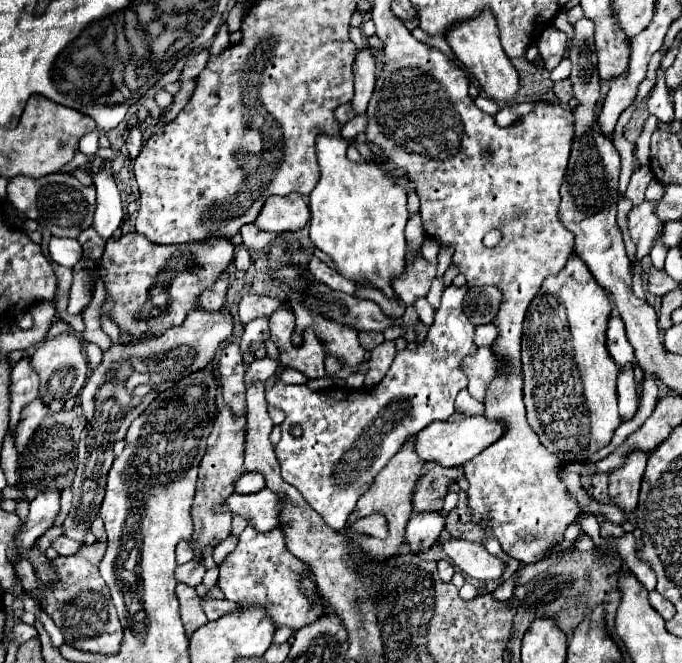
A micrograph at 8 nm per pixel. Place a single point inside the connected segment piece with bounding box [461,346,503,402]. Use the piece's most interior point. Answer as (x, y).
(480, 368)

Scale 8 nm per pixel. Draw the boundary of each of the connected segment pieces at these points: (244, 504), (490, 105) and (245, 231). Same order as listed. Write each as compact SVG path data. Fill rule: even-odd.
M267 488L255 494L233 494L231 498L227 498L225 506L233 514L247 518L259 532L281 526L281 496Z
M479 96L474 102L479 109L490 115L495 115L500 110L497 102L486 97Z
M253 224L243 226L243 228L241 228L241 236L243 236L245 248L251 248L251 250L263 250L263 248L267 246L267 242L275 242L275 240L277 240L275 234L257 230Z

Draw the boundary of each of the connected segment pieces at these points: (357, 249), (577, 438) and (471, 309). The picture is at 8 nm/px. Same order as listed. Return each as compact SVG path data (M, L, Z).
M317 136L317 160L321 168L321 180L309 194L309 208L311 208L311 242L315 248L323 250L333 258L339 268L339 274L357 282L359 278L369 280L375 288L379 288L387 298L395 298L391 288L391 280L405 270L405 224L409 220L407 214L407 192L403 186L397 184L397 178L391 176L387 170L381 168L379 160L369 158L361 162L351 162L347 158L349 140L343 136Z
M573 252L571 258L567 260L565 268L555 274L555 276L549 276L543 280L543 286L537 294L535 300L531 300L529 304L529 310L525 314L525 326L523 326L523 342L521 342L521 360L523 360L523 380L525 380L525 388L523 388L523 396L525 396L525 408L527 408L527 422L529 426L533 428L533 432L539 436L541 444L555 452L557 456L573 456L573 460L589 460L599 448L607 446L611 442L611 436L615 432L615 428L621 424L621 418L619 418L619 412L617 412L617 390L615 390L615 378L617 378L617 372L619 372L619 366L615 364L615 360L611 358L605 342L607 342L607 320L609 320L609 314L611 314L611 302L609 302L609 296L607 292L595 282L595 278L591 276L591 272L587 270L587 264Z
M473 286L463 298L465 316L471 318L475 326L493 322L495 314L499 312L499 306L501 306L501 290L497 290L495 286Z

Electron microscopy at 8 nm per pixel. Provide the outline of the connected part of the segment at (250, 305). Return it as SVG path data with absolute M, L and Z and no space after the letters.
M245 294L239 302L239 318L241 324L247 324L255 320L257 316L271 316L281 306L279 300L269 296L257 296L257 294Z

